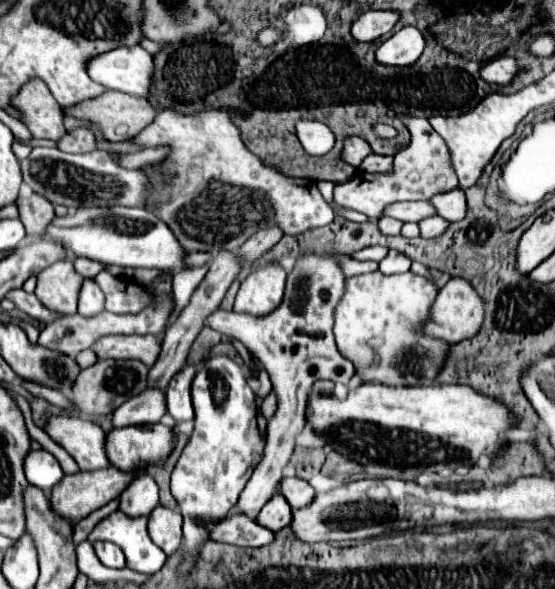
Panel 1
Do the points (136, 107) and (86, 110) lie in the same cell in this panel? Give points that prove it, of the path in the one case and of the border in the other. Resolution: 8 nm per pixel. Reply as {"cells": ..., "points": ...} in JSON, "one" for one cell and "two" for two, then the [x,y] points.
{"cells":"one","points":[[115,115]]}

